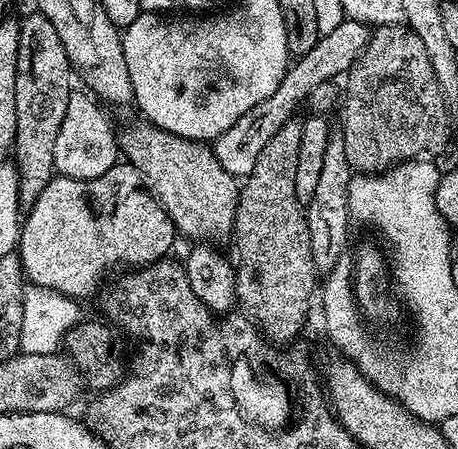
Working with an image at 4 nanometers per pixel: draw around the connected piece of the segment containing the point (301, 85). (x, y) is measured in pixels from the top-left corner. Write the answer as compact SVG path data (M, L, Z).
M345 20L333 32L320 34L317 44L309 48L309 52L298 55L290 63L281 84L277 84L277 92L265 100L261 100L252 110L245 112L233 128L221 132L221 136L214 139L213 149L221 168L229 172L234 178L243 180L253 172L256 167L257 156L264 151L265 144L273 139L280 131L281 126L290 118L296 117L298 106L302 107L307 98L321 84L338 79L346 75L351 65L361 56L361 52L367 47L367 41L371 39L371 30L366 22L352 22Z

